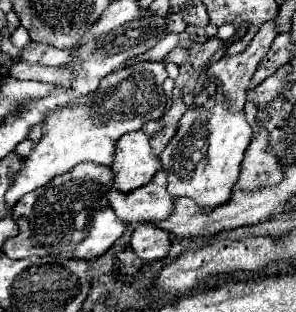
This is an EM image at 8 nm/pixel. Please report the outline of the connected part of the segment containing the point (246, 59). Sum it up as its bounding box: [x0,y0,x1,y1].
[207,20,277,108]

